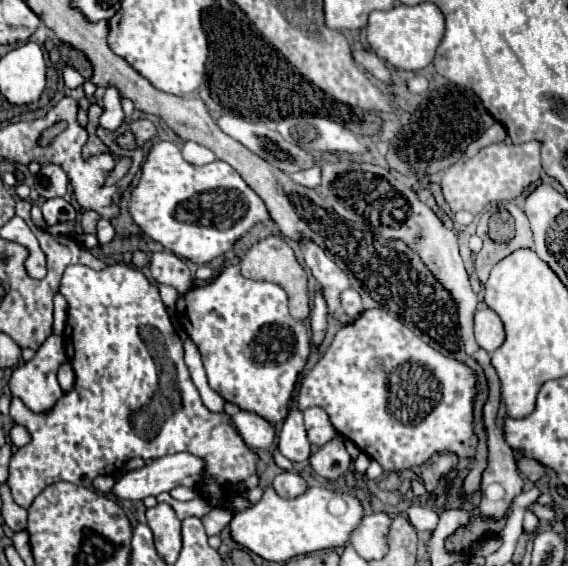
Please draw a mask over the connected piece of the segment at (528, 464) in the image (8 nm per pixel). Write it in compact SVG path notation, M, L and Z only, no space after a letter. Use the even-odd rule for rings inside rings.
M518 457L518 459L516 459L516 465L518 465L518 469L520 469L530 481L538 481L538 479L544 475L544 467L542 467L538 461L534 461L534 459Z

